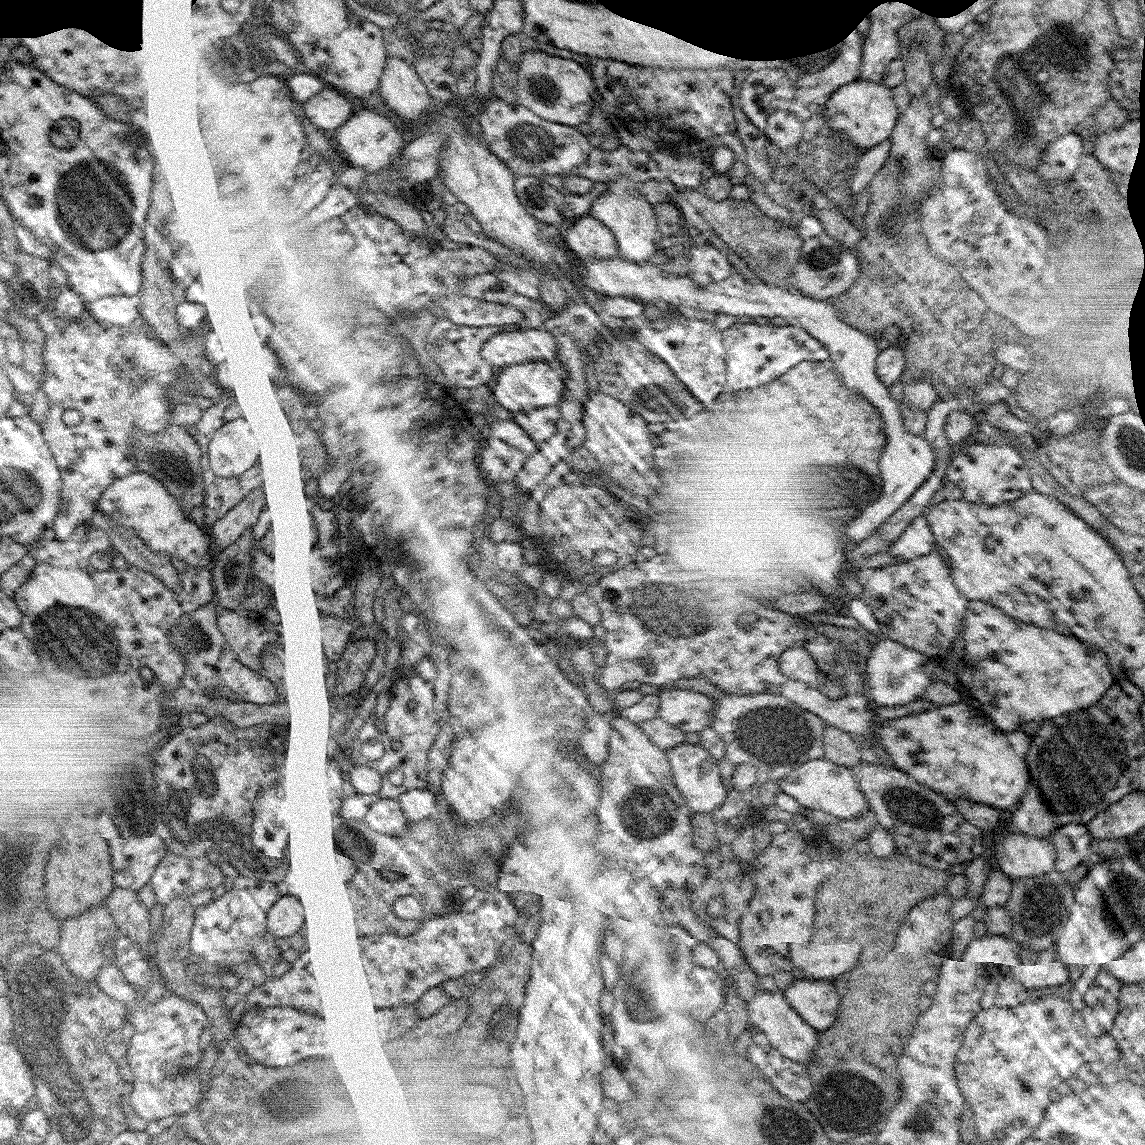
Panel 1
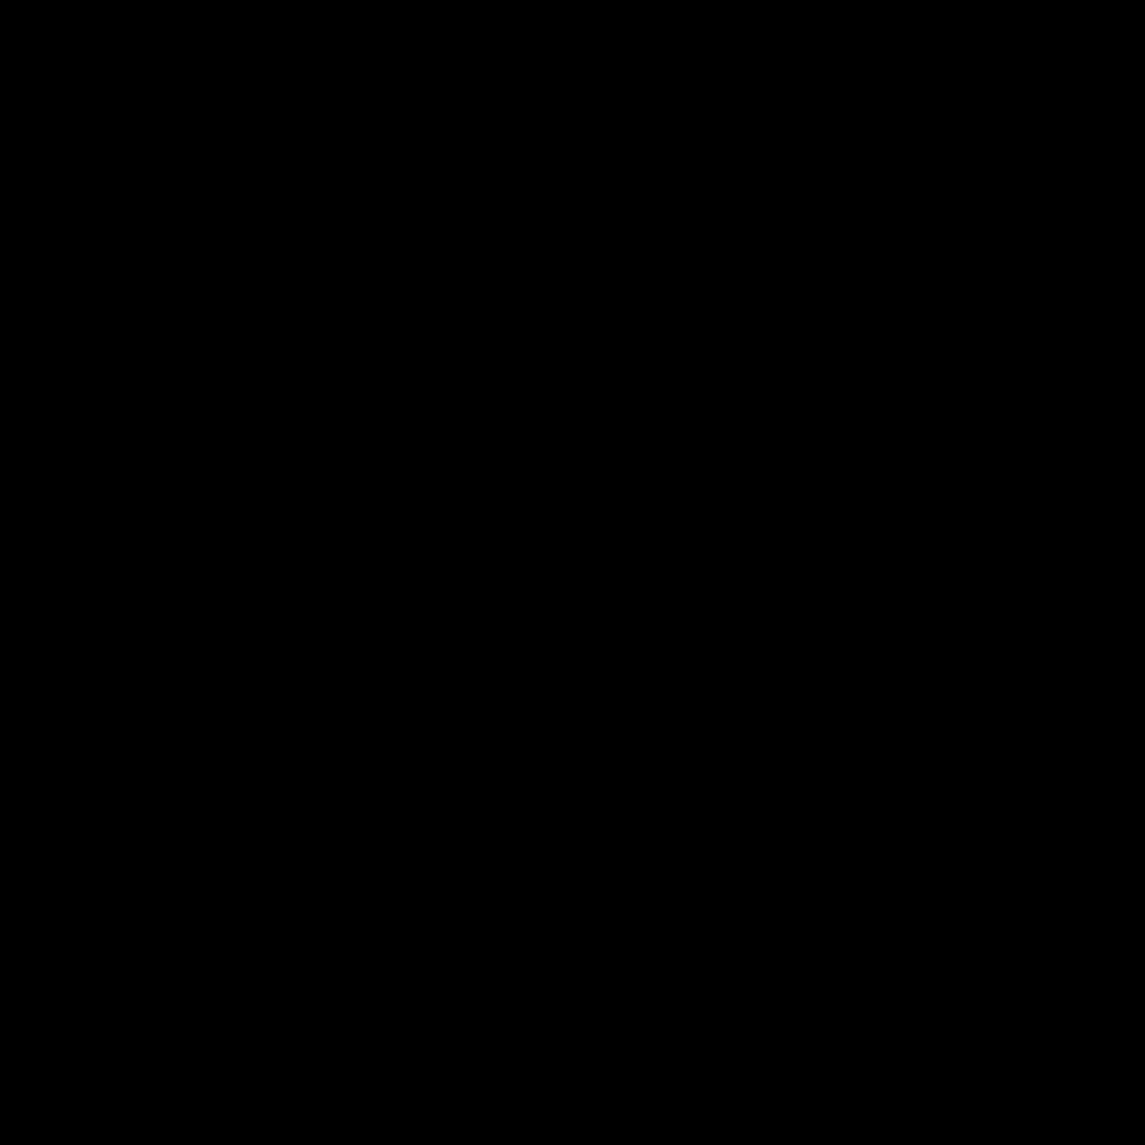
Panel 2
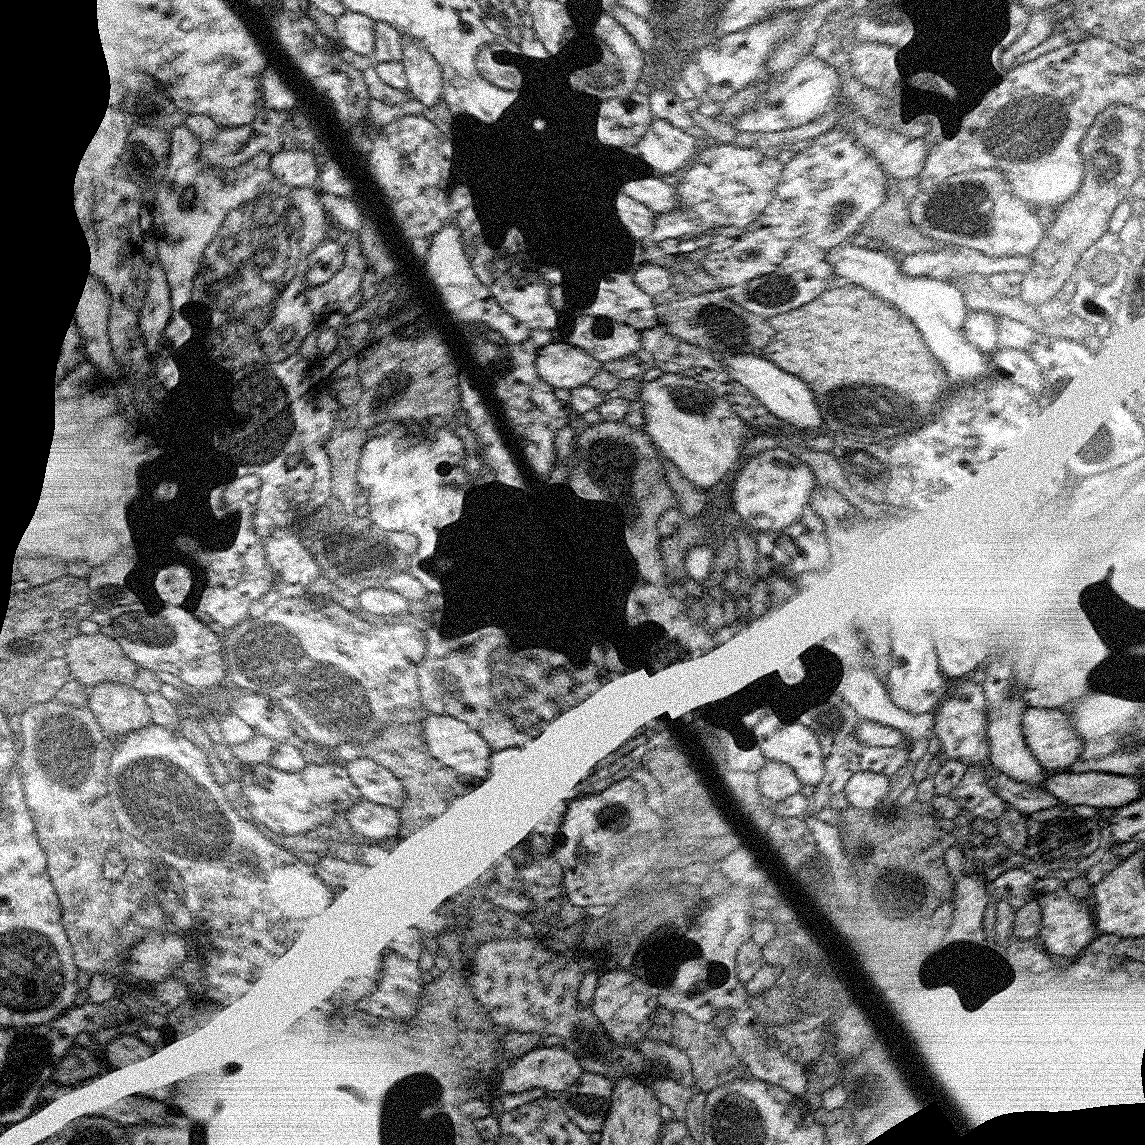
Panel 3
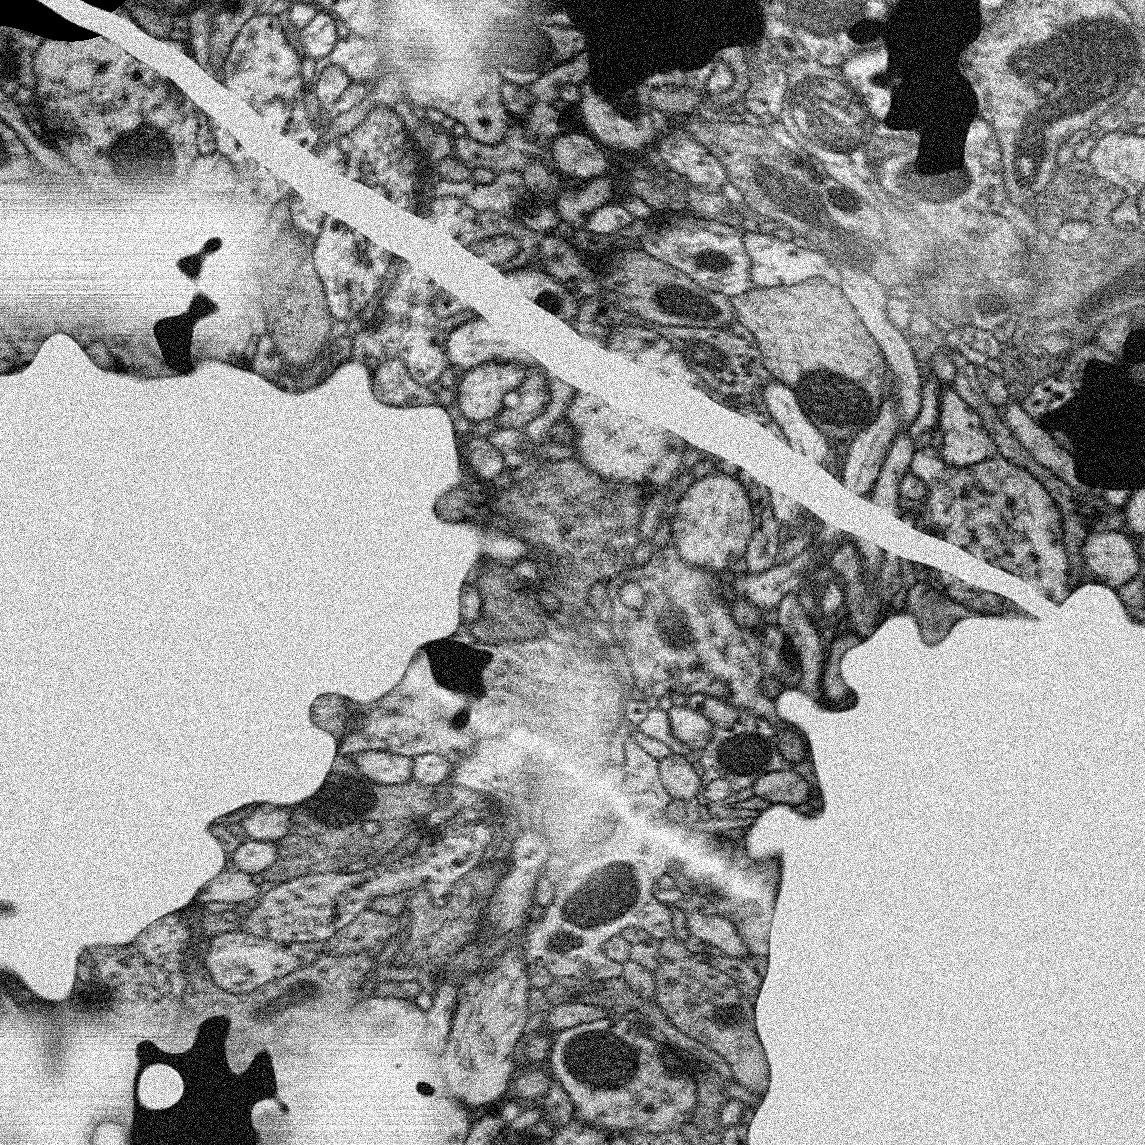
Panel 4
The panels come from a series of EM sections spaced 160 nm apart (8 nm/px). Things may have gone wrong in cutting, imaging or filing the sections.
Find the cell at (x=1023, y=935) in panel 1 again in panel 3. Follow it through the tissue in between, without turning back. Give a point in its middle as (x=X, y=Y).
(x=1058, y=838)

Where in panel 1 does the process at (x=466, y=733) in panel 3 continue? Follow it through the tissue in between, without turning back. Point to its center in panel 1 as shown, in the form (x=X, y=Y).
(x=388, y=817)

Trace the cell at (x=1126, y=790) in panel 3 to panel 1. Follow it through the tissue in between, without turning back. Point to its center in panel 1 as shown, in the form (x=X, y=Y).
(x=1136, y=812)

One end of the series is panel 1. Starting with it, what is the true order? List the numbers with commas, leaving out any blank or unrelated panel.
1, 4, 3

